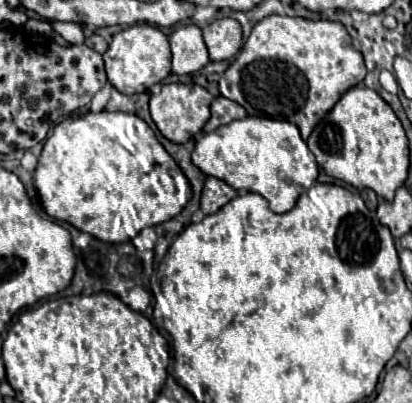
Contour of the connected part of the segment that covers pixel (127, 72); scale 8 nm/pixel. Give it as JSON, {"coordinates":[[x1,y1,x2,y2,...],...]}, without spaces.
{"coordinates":[[135,24,117,32,103,54,109,82,123,94,145,92,151,84,161,82,171,74,171,52,167,36,151,24]]}

